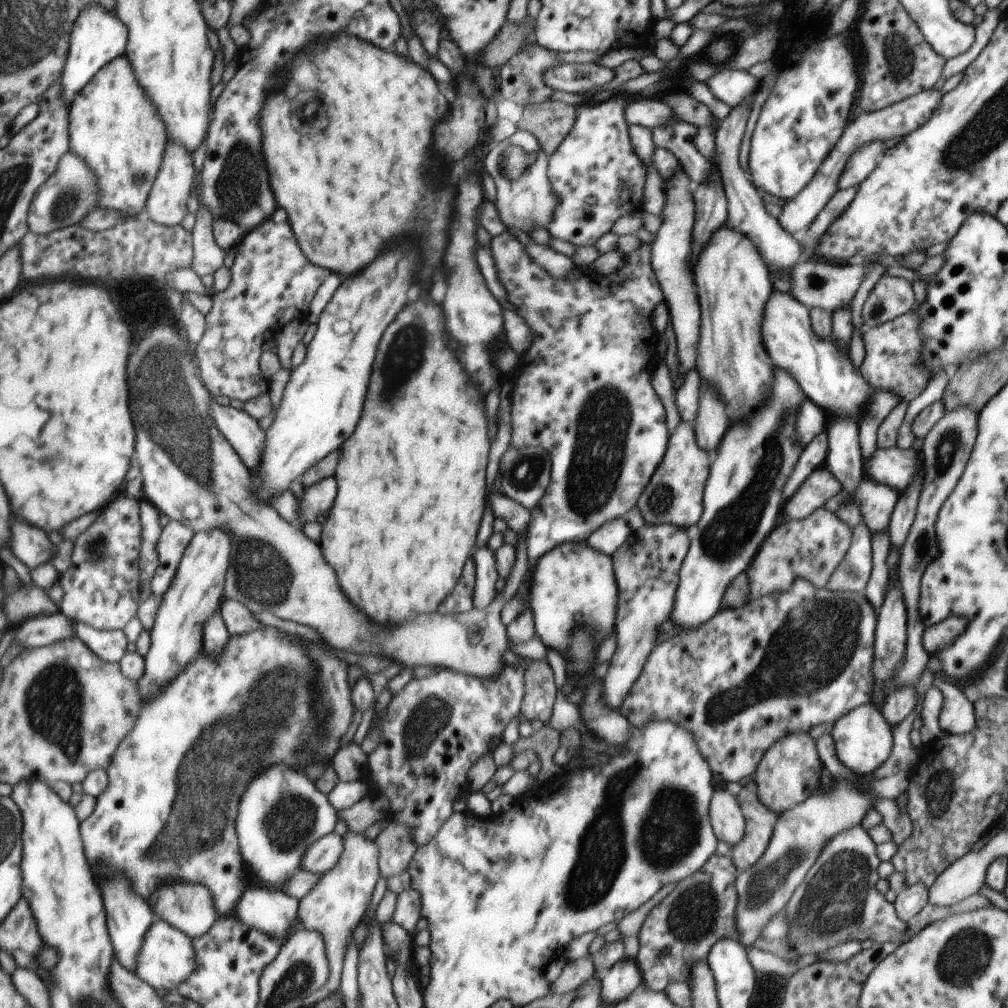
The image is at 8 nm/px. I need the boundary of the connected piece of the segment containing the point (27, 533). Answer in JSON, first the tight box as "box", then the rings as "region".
{"box":[10,518,54,569],"region":[[[17,518],[13,522],[13,544],[10,547],[17,560],[24,562],[30,569],[49,563],[54,544],[49,540],[46,530]]]}

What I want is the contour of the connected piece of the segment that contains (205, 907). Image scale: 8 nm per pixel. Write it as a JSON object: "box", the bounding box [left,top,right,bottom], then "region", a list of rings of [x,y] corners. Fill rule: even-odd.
{"box":[151,882,218,940],"region":[[[169,882],[169,884],[161,886],[159,890],[155,890],[155,894],[151,896],[151,906],[153,906],[155,917],[169,922],[174,928],[187,933],[193,940],[207,934],[218,920],[213,894],[203,884],[191,884],[191,882],[173,882],[171,884]]]}

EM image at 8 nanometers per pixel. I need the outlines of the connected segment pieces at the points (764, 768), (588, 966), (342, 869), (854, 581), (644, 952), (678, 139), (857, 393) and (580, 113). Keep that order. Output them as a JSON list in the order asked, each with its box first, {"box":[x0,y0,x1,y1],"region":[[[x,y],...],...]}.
[{"box":[754,733,822,813],"region":[[[791,733],[777,741],[759,762],[754,774],[756,795],[772,813],[781,813],[803,802],[820,782],[822,767],[814,746],[815,739],[807,733]]]},{"box":[551,954,594,994],"region":[[[587,954],[577,960],[568,961],[563,966],[561,974],[551,982],[551,994],[565,994],[575,990],[594,975],[593,960]]]},{"box":[299,831,381,1000],"region":[[[350,831],[344,838],[345,850],[337,866],[331,872],[321,875],[317,886],[299,904],[300,928],[321,932],[325,936],[325,946],[327,946],[327,956],[329,956],[331,976],[329,976],[327,987],[317,992],[317,1000],[329,997],[339,989],[347,944],[351,938],[353,939],[353,930],[365,916],[371,904],[373,892],[377,889],[381,879],[380,848],[377,848],[376,839],[369,840],[365,834],[355,834]]]},{"box":[825,522,872,593],"region":[[[863,522],[853,526],[852,541],[844,560],[837,564],[829,576],[825,589],[831,592],[862,593],[872,568],[870,533]]]},{"box":[633,853,739,991],"region":[[[713,853],[699,871],[677,883],[676,887],[647,913],[637,933],[638,951],[633,959],[639,967],[642,982],[648,989],[663,991],[672,981],[687,981],[690,966],[696,960],[705,959],[719,939],[735,938],[735,910],[739,906],[735,887],[736,871],[730,857]]]},{"box":[651,120,711,182],"region":[[[675,120],[667,126],[657,126],[651,132],[653,144],[671,150],[673,156],[679,160],[679,164],[683,168],[689,168],[689,176],[693,176],[693,182],[707,180],[711,164],[693,148],[695,130],[691,124]]]},{"box":[761,290,875,420],"region":[[[773,290],[769,296],[769,304],[765,304],[765,320],[761,322],[761,332],[765,332],[765,352],[769,352],[769,360],[775,366],[789,368],[797,380],[801,380],[801,388],[805,388],[805,396],[813,400],[815,406],[847,414],[857,420],[861,406],[869,400],[875,390],[869,386],[859,372],[855,372],[843,352],[839,352],[833,342],[819,340],[807,322],[808,310],[801,306],[793,296]]]},{"box":[545,94,646,249],"region":[[[615,94],[600,103],[578,106],[575,126],[571,134],[547,158],[545,176],[551,184],[551,194],[557,196],[553,218],[547,224],[551,238],[569,242],[576,249],[593,246],[604,234],[610,232],[613,222],[623,214],[641,212],[642,193],[646,179],[643,162],[633,152],[629,125],[624,117],[625,96]]]}]

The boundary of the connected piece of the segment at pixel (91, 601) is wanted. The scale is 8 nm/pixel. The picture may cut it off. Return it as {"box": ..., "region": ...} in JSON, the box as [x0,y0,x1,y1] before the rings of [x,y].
{"box":[59,498,143,629],"region":[[[117,498],[100,511],[96,521],[75,541],[72,561],[59,582],[64,588],[62,612],[75,623],[98,629],[124,629],[141,606],[141,546],[143,525],[140,502]]]}

